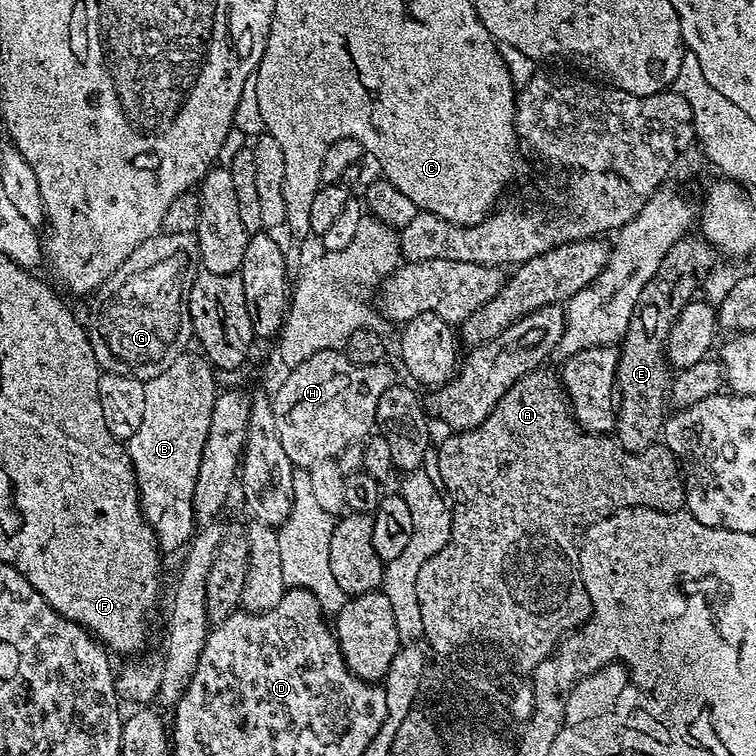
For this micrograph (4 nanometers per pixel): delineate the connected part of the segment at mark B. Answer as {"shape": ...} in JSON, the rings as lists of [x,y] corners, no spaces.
{"shape":[[[192,355],[179,356],[169,368],[158,374],[158,378],[145,383],[146,411],[142,414],[142,426],[138,426],[138,434],[126,441],[128,457],[136,475],[136,489],[140,492],[140,515],[144,517],[144,523],[152,527],[157,545],[165,553],[176,552],[179,548],[181,551],[192,539],[198,524],[192,505],[194,482],[198,478],[198,466],[202,463],[202,446],[206,446],[206,430],[210,430],[210,414],[218,391],[217,373],[212,365],[203,355]]]}

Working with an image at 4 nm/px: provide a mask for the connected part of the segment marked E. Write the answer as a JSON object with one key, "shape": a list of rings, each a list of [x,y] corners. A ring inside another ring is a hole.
{"shape":[[[699,235],[683,236],[662,258],[658,274],[650,278],[646,290],[636,307],[630,326],[626,330],[616,358],[616,431],[614,438],[628,452],[641,452],[654,446],[661,439],[664,431],[666,411],[670,404],[670,389],[674,379],[670,371],[666,349],[668,335],[682,310],[697,295],[704,275],[718,259],[711,244]]]}

